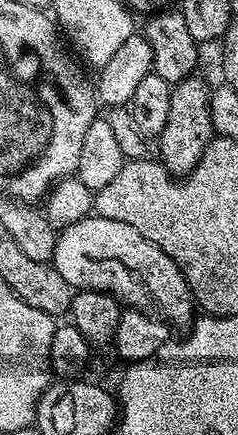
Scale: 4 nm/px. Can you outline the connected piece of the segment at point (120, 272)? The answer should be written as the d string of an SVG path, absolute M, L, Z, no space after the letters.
M90 216L64 227L57 235L51 264L57 269L59 276L63 276L63 280L67 280L67 284L73 286L74 291L101 290L133 308L149 308L154 302L170 323L183 321L192 310L195 310L193 293L189 290L187 280L175 264L175 260L171 260L171 256L167 256L163 248L147 240L147 236L139 236L139 232L131 228L131 224L123 224L119 220Z

